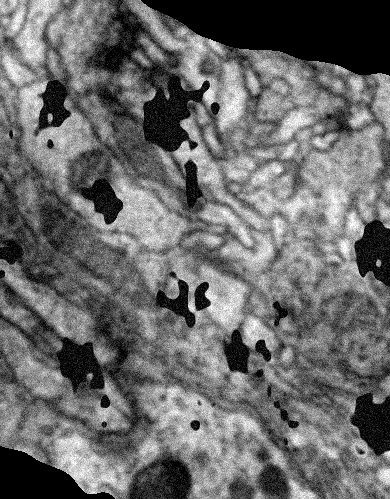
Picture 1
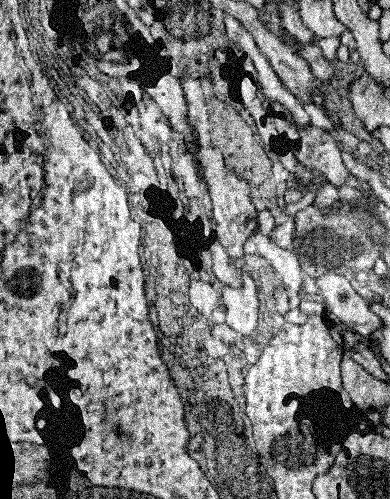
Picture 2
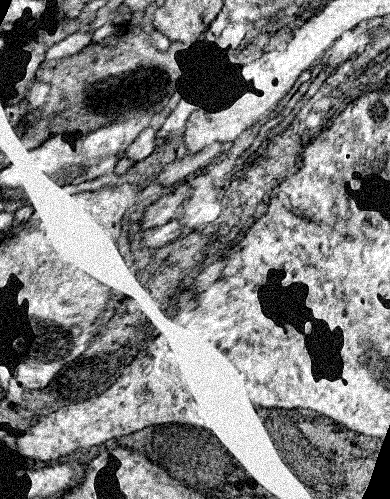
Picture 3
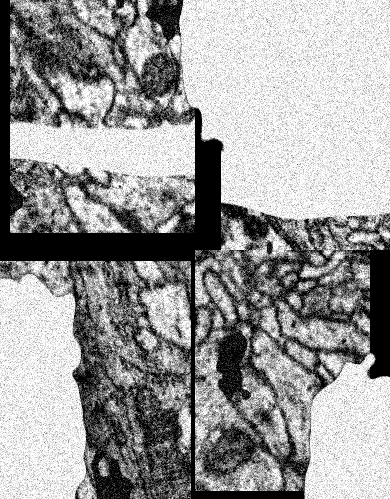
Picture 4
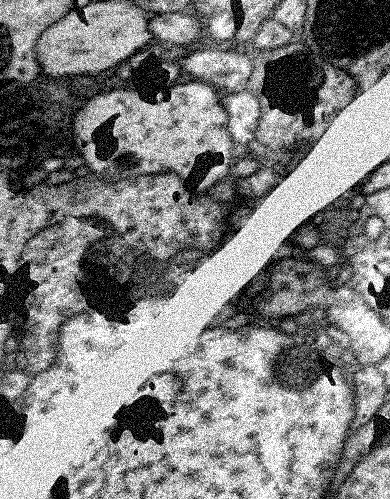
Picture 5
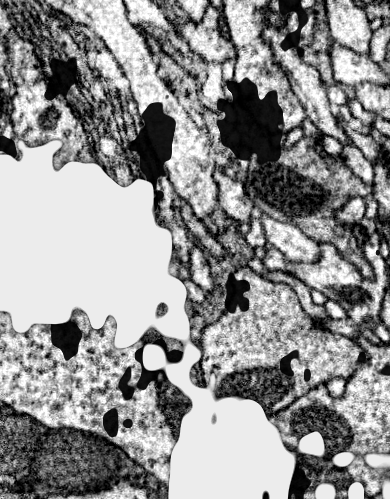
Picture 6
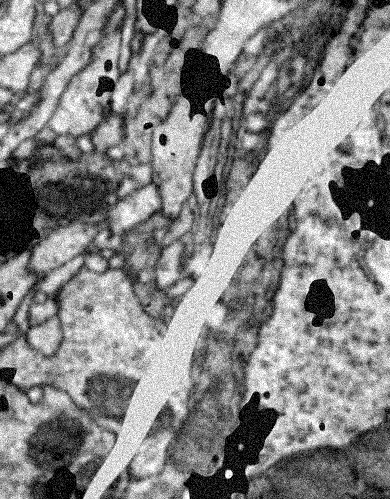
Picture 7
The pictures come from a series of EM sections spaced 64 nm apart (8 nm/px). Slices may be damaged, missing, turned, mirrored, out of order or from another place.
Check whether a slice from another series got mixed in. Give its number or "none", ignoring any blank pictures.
5

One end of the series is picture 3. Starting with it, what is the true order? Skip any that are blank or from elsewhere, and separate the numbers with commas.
3, 6, 7, 2, 4, 1

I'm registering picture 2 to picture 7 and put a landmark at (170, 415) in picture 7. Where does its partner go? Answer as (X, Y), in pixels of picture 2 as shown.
(269, 446)

